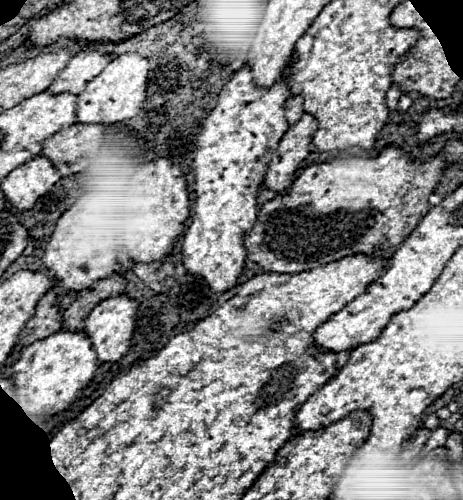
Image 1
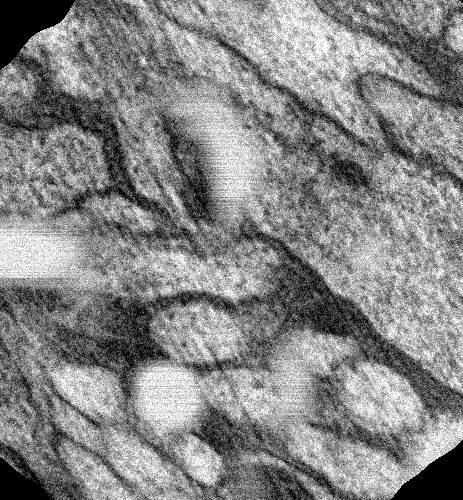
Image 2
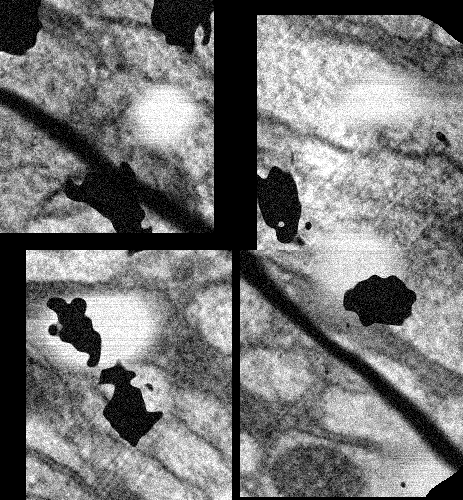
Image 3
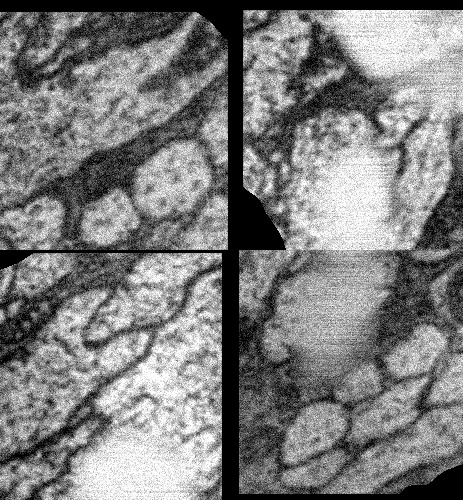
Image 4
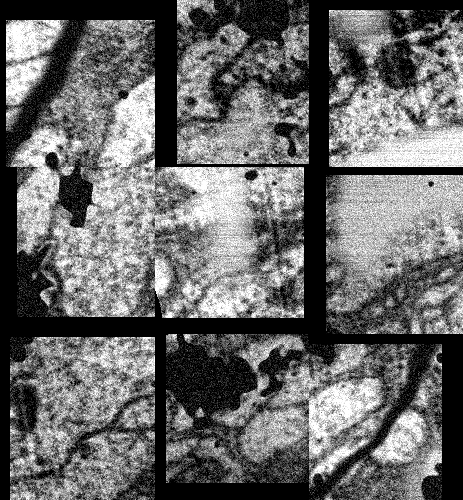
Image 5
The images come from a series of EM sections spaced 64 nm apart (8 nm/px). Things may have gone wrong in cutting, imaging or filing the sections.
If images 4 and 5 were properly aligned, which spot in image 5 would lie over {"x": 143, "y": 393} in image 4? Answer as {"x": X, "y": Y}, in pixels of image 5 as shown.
{"x": 130, "y": 368}

